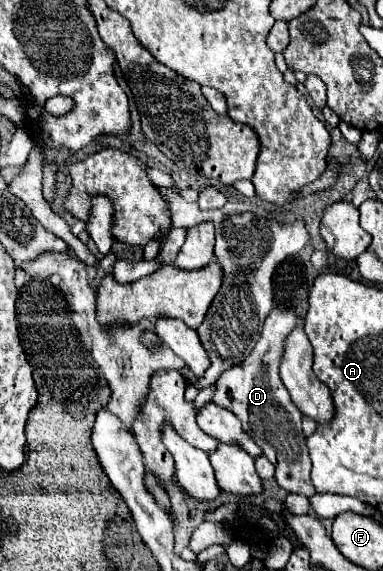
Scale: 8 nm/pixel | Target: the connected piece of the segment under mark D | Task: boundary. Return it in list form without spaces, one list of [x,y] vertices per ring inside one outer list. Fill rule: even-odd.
[[[272,309],[268,315],[260,339],[254,351],[244,359],[242,365],[230,367],[214,383],[212,403],[232,411],[240,421],[244,431],[262,447],[264,457],[276,467],[276,481],[288,493],[300,493],[306,497],[314,495],[314,485],[310,481],[310,457],[306,447],[306,435],[302,433],[302,413],[296,409],[288,391],[278,375],[278,367],[284,355],[284,337],[296,327],[298,317],[290,309]],[[296,433],[296,445],[294,445]]]

